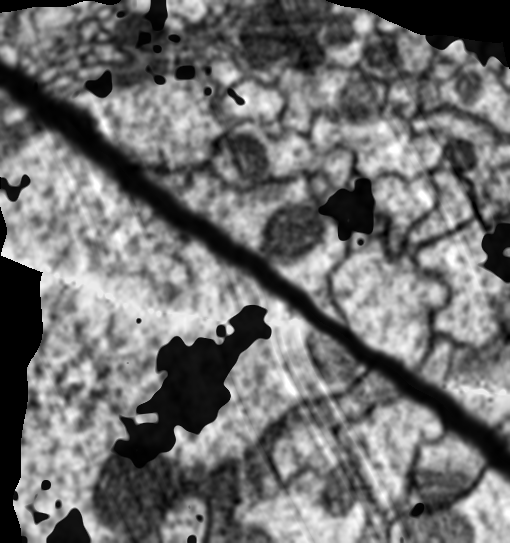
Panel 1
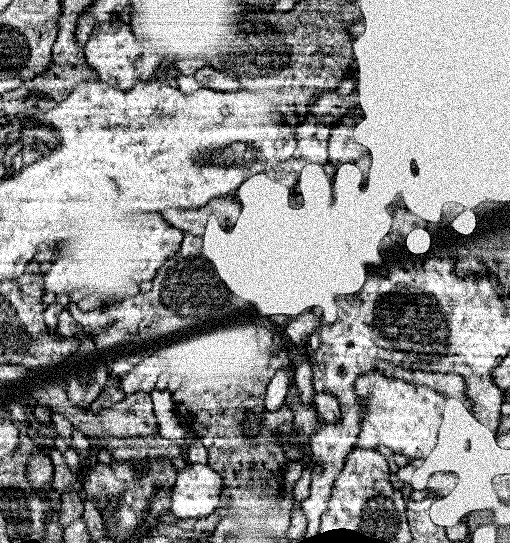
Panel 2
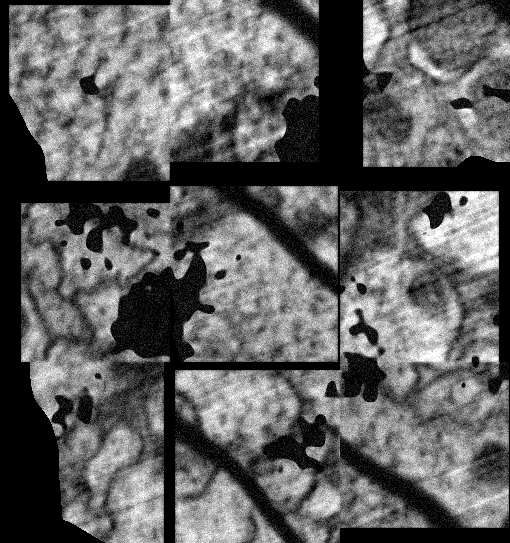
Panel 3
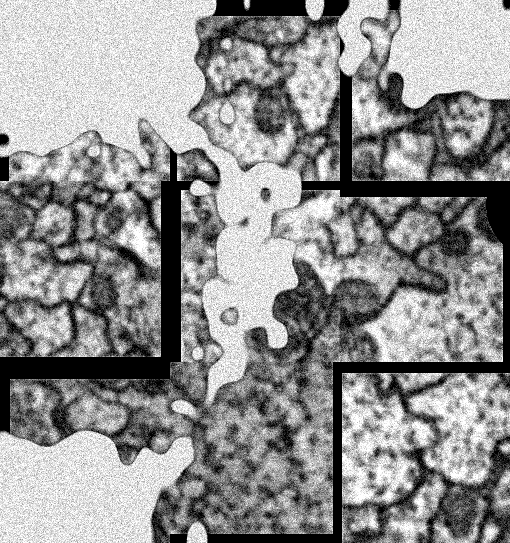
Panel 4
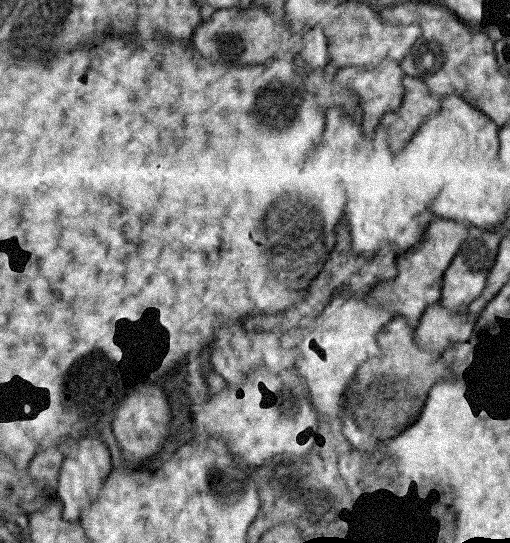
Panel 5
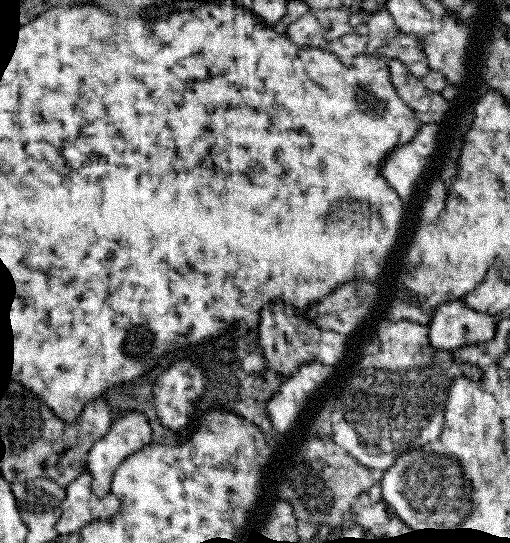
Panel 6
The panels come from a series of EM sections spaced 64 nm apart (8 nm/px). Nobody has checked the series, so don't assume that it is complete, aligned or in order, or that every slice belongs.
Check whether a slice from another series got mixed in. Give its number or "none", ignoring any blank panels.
2

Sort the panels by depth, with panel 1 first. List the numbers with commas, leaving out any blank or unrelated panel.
1, 4, 5, 3, 6

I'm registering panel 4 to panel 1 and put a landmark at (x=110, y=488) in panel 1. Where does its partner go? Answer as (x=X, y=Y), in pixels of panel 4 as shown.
(x=394, y=81)

